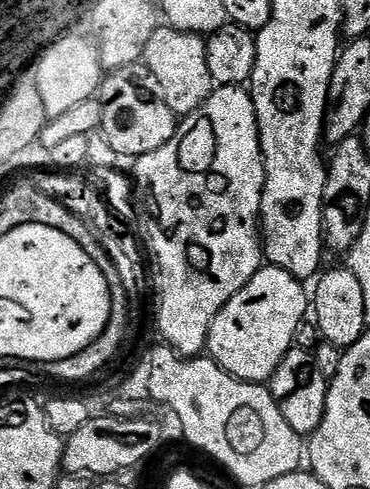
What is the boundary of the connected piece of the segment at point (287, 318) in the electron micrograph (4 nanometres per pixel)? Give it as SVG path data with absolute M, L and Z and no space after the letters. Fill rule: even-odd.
M272 264L259 269L256 275L252 275L250 282L216 315L210 328L209 356L220 368L241 381L269 382L286 353L295 348L294 336L297 335L302 320L308 317L308 293L302 289L305 289L303 282L288 271L278 269Z

